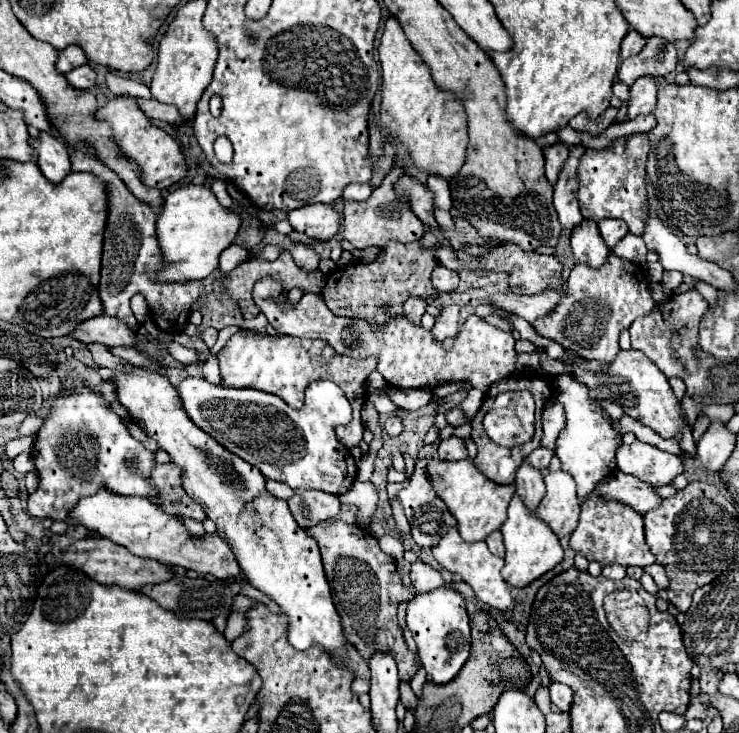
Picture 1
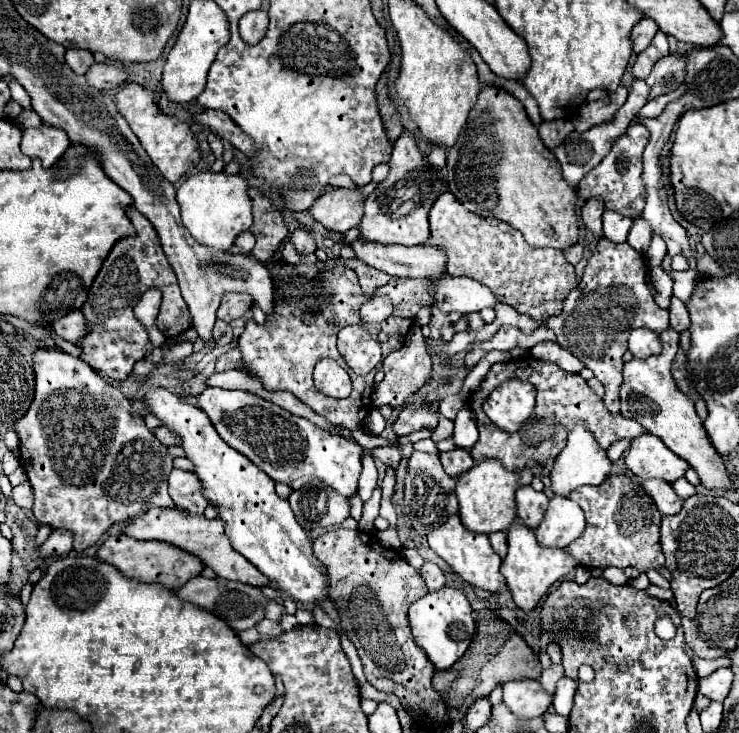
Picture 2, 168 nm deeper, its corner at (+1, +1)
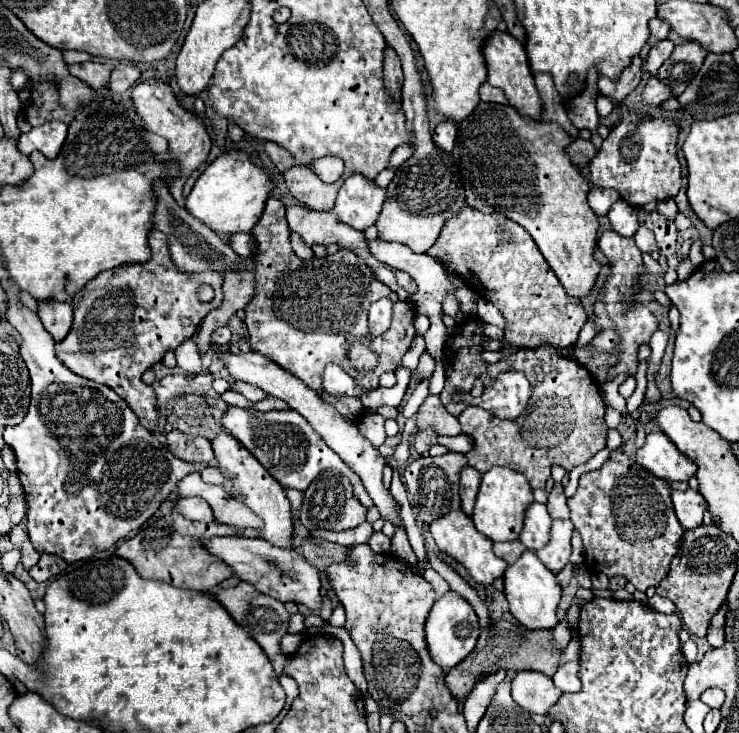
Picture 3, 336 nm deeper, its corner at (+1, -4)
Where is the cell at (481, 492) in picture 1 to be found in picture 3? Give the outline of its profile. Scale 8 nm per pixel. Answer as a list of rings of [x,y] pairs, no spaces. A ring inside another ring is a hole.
[[[493,467],[483,475],[479,495],[475,501],[473,523],[479,533],[487,535],[491,541],[513,541],[519,537],[523,529],[523,519],[527,507],[533,503],[533,489],[529,487],[527,479],[507,467]]]

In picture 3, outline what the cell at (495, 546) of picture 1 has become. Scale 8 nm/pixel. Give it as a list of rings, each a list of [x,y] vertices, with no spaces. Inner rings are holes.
[[[507,541],[507,543],[495,543],[493,551],[497,557],[507,561],[507,565],[513,565],[527,549],[525,549],[525,545],[521,545],[521,541]]]

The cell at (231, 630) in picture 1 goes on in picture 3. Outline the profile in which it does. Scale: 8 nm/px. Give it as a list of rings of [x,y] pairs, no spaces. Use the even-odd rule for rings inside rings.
[[[297,633],[297,635],[285,635],[285,637],[281,639],[281,649],[283,649],[285,653],[293,655],[293,653],[299,649],[299,645],[303,643],[303,639],[305,639],[305,633],[303,633],[303,635],[301,635],[301,633]]]

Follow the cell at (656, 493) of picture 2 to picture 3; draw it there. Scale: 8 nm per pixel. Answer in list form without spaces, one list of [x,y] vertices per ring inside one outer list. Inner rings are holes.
[[[695,489],[673,491],[673,505],[675,505],[675,513],[685,529],[693,529],[693,527],[701,525],[707,505],[699,491],[695,491]]]

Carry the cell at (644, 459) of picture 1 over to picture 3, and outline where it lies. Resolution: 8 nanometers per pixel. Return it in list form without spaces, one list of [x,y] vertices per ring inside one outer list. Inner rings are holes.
[[[661,431],[647,435],[645,445],[637,449],[635,461],[665,481],[687,481],[697,471],[697,465],[687,455],[679,453],[675,443]]]

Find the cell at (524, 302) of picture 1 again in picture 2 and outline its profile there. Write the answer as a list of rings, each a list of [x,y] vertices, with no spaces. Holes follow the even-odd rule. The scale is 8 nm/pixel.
[[[447,274],[443,278],[435,278],[435,284],[435,304],[445,312],[479,312],[483,308],[493,308],[499,302],[499,298],[489,288],[465,276],[453,278]]]

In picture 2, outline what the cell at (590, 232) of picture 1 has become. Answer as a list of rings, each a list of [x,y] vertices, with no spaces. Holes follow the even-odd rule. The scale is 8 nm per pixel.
[[[589,200],[583,204],[581,208],[581,220],[583,220],[583,226],[589,234],[593,236],[603,236],[603,226],[601,226],[601,214],[603,214],[603,208],[601,208],[601,202],[599,200]]]

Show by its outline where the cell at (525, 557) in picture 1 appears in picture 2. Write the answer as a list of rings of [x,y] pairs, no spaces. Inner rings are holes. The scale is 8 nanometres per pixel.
[[[515,518],[511,528],[507,530],[507,544],[509,552],[501,564],[501,574],[505,576],[515,604],[527,612],[531,612],[537,606],[539,598],[547,592],[551,584],[561,580],[567,572],[571,572],[577,566],[577,562],[569,554],[565,554],[565,550],[541,546],[535,538],[535,532],[529,530],[519,518]]]

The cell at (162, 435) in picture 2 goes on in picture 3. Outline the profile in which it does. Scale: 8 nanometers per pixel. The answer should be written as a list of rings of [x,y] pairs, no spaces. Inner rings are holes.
[[[175,429],[167,435],[167,443],[169,443],[169,449],[177,457],[181,457],[189,463],[193,463],[193,461],[213,461],[215,459],[211,441],[205,439],[205,437],[195,437],[193,439],[191,435],[185,435],[185,433]]]

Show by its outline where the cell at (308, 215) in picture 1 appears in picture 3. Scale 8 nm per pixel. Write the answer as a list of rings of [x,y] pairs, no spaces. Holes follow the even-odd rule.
[[[355,173],[339,189],[333,211],[343,223],[351,225],[357,231],[365,231],[377,221],[385,197],[387,189],[377,187],[375,181],[369,181],[367,177]]]

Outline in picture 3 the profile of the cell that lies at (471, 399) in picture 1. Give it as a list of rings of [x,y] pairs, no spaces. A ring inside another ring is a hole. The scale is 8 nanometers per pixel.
[[[465,433],[457,437],[439,437],[439,443],[445,445],[449,451],[457,451],[457,453],[469,453],[473,449],[473,439]]]

